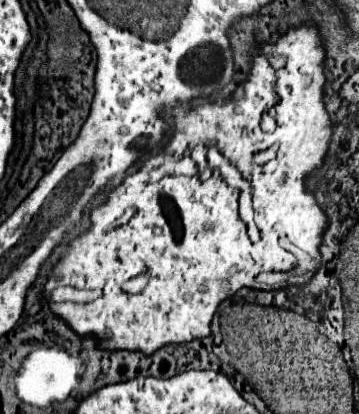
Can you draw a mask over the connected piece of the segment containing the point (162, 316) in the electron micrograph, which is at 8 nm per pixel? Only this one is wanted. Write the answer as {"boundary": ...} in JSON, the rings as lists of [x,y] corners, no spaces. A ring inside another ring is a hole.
{"boundary":[[[304,22],[302,26],[292,28],[292,30],[288,30],[286,34],[282,34],[280,40],[278,40],[278,44],[272,46],[272,52],[278,52],[278,54],[282,54],[282,56],[288,58],[284,68],[280,68],[280,70],[276,72],[265,57],[261,55],[256,56],[256,58],[253,59],[253,65],[249,70],[248,78],[246,78],[242,84],[236,86],[236,90],[232,92],[232,98],[228,98],[228,100],[216,100],[216,102],[206,102],[206,104],[194,106],[192,110],[176,112],[176,114],[174,114],[174,134],[172,134],[172,138],[168,140],[168,144],[164,146],[164,150],[162,150],[160,154],[148,158],[148,160],[140,166],[140,170],[138,170],[136,174],[128,174],[120,186],[116,186],[114,190],[110,190],[110,192],[106,194],[104,204],[100,204],[100,206],[96,206],[96,208],[90,210],[90,228],[68,244],[66,254],[60,256],[58,264],[52,268],[52,272],[50,272],[50,276],[48,276],[48,282],[46,282],[46,286],[44,286],[44,288],[56,288],[56,286],[66,284],[66,286],[74,286],[74,288],[80,288],[80,290],[82,290],[82,288],[86,288],[86,290],[96,290],[96,286],[98,286],[98,288],[102,290],[102,296],[100,296],[98,300],[94,300],[94,302],[88,302],[88,304],[76,304],[76,302],[50,304],[52,314],[58,316],[66,326],[70,326],[78,336],[82,336],[82,338],[86,338],[86,336],[102,338],[102,332],[104,332],[106,328],[110,328],[110,330],[112,330],[112,344],[108,344],[108,350],[110,350],[110,352],[116,352],[116,350],[130,350],[130,352],[142,352],[142,354],[150,356],[150,354],[154,354],[156,350],[160,350],[162,346],[166,346],[166,344],[188,344],[188,342],[192,342],[192,340],[210,336],[210,322],[212,322],[212,318],[214,318],[214,312],[216,312],[218,304],[220,304],[222,300],[230,298],[232,294],[236,294],[240,288],[254,288],[254,290],[282,290],[282,288],[290,288],[290,286],[302,288],[302,286],[306,286],[306,284],[312,280],[312,276],[318,272],[318,268],[320,268],[320,264],[322,264],[322,256],[320,256],[320,250],[318,250],[318,248],[320,248],[320,244],[322,244],[322,234],[324,234],[324,230],[328,228],[328,216],[326,216],[326,212],[318,206],[314,194],[308,190],[306,178],[312,176],[318,168],[322,168],[324,158],[326,158],[326,154],[328,154],[330,138],[332,138],[332,122],[330,122],[326,104],[324,104],[324,100],[322,100],[322,96],[324,96],[324,84],[326,84],[326,76],[324,76],[324,64],[326,64],[324,40],[322,40],[322,36],[320,36],[320,30],[318,30],[312,22]],[[268,106],[272,106],[270,114],[272,114],[274,120],[276,120],[276,130],[274,130],[272,134],[264,134],[264,132],[260,130],[260,116],[262,116],[262,112],[264,112]],[[204,138],[216,140],[216,148],[218,148],[228,160],[234,160],[234,164],[238,164],[238,170],[242,172],[242,178],[244,178],[244,180],[252,180],[254,206],[256,206],[256,222],[258,222],[258,226],[260,226],[260,230],[262,230],[260,242],[252,244],[252,242],[248,240],[248,236],[246,236],[246,224],[244,224],[244,222],[240,220],[240,216],[238,216],[238,190],[228,188],[226,182],[222,180],[220,172],[214,172],[212,178],[210,178],[208,182],[200,182],[198,178],[186,178],[186,176],[162,176],[160,180],[152,178],[152,172],[156,172],[156,170],[164,164],[164,156],[166,156],[168,152],[170,152],[170,154],[184,154],[184,152],[190,152],[190,154],[192,154],[192,152],[194,152],[192,146],[200,144],[200,140],[204,140]],[[272,144],[280,144],[278,156],[276,156],[274,160],[270,160],[268,164],[264,164],[264,166],[254,164],[254,162],[252,162],[252,156],[254,156],[256,152],[260,152],[260,150],[266,150],[266,148],[272,146]],[[140,270],[148,270],[148,286],[144,288],[144,292],[142,292],[142,294],[126,294],[126,292],[122,292],[122,284],[124,284],[126,280],[134,278],[134,276],[140,276]]]}

